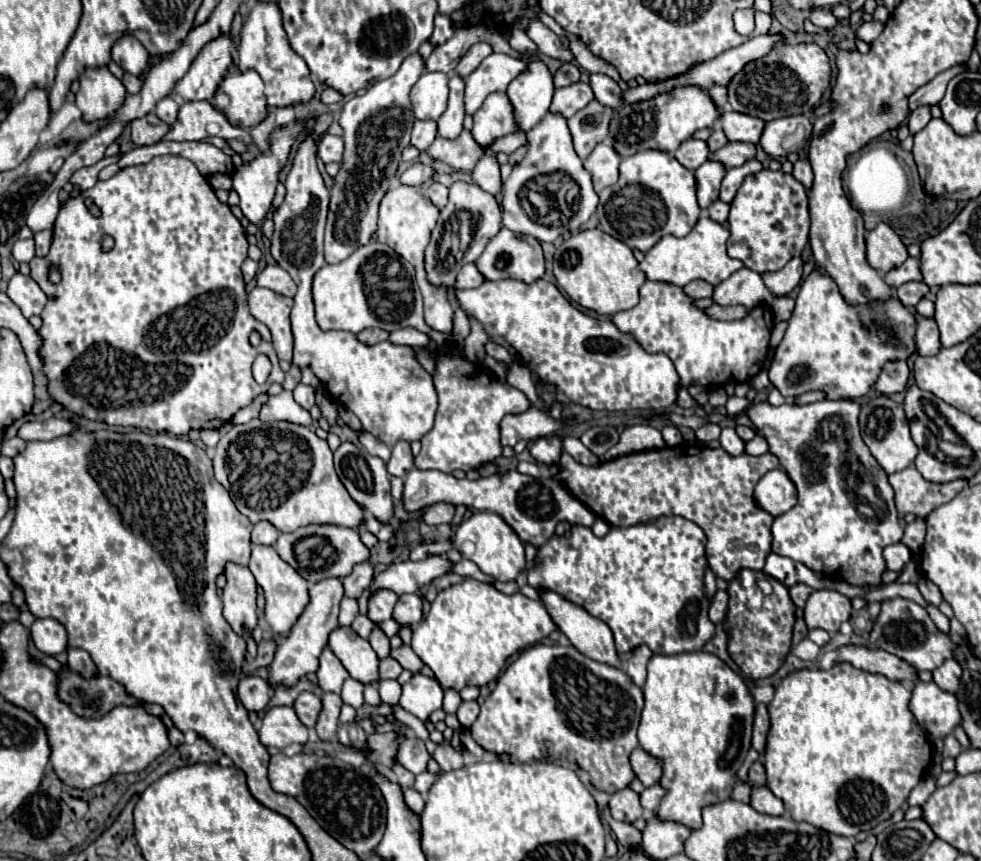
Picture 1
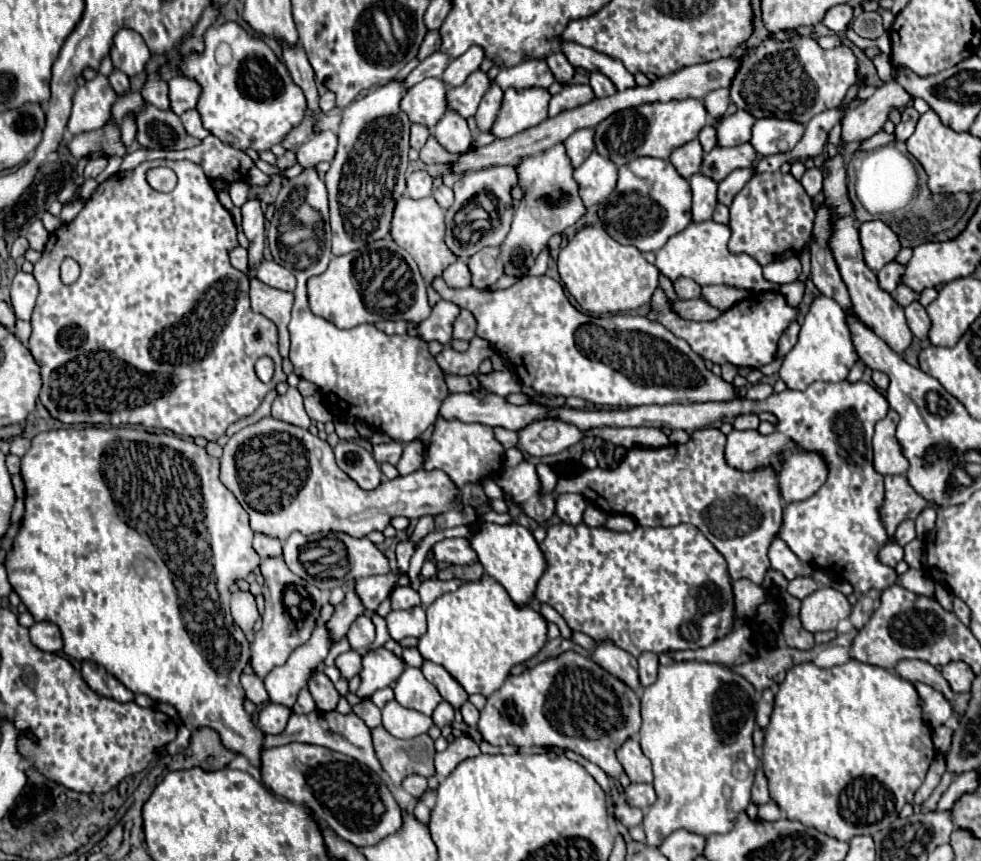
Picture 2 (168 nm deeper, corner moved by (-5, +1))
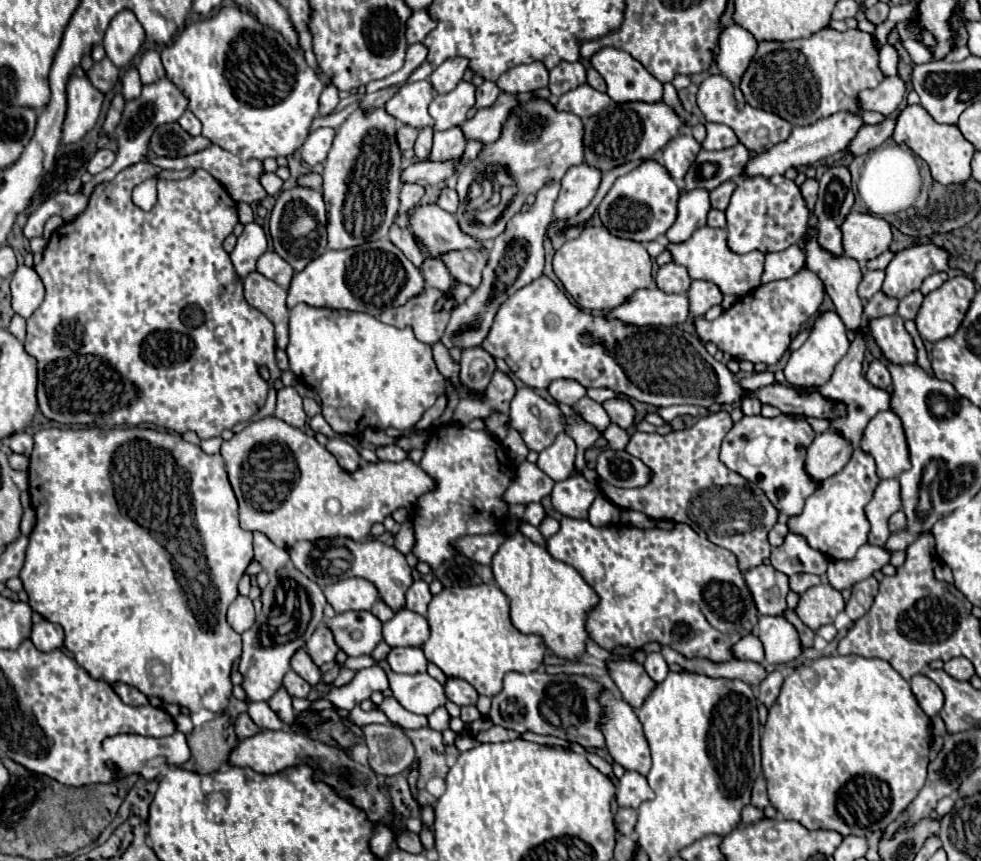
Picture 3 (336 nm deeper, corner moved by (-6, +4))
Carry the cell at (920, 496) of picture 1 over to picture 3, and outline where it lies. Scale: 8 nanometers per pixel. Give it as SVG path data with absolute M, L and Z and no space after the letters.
M897 478L881 480L879 486L875 488L873 500L865 508L867 520L871 522L869 544L875 544L875 546L887 544L887 540L889 540L889 518L897 510L901 510L899 480Z

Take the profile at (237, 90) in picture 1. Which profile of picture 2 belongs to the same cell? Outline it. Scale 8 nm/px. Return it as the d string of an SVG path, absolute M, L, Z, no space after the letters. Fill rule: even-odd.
M234 21L210 27L204 33L204 51L182 55L178 73L194 79L202 87L196 109L200 111L204 129L240 151L270 151L272 145L282 143L284 137L302 123L304 111L308 109L304 93L292 81L292 75L288 75L288 67L284 67L272 43L260 35L248 33ZM220 43L230 47L232 59L226 65L218 65L214 59Z

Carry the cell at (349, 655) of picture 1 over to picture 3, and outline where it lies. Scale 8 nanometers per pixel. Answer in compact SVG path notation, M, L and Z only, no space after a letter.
M391 648L387 656L387 664L393 672L425 672L427 660L423 662L423 652L419 648Z

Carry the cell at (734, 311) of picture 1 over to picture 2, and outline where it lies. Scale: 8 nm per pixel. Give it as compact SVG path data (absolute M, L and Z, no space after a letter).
M668 299L668 303L676 315L690 321L712 321L722 315L716 307L708 305L704 299Z

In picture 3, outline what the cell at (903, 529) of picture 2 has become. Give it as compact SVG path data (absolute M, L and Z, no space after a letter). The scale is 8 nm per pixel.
M899 510L899 512L895 512L891 518L889 518L889 530L891 532L899 532L899 530L905 530L907 528L907 518L905 518L905 514Z

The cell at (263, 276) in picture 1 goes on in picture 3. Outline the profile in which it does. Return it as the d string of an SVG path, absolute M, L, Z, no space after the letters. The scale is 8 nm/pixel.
M265 252L259 260L257 260L257 272L261 272L265 278L277 282L283 288L289 288L295 272L293 268L275 252Z

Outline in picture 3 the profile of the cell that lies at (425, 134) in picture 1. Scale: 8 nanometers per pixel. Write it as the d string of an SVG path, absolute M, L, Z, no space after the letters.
M401 124L399 130L397 130L397 140L399 140L399 144L401 144L401 150L413 148L413 144L415 144L415 140L417 140L417 134L419 134L417 128L407 126L407 124Z

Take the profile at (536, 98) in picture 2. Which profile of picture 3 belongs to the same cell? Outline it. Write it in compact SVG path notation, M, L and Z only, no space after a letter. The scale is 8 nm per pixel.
M501 92L501 96L495 100L493 106L477 110L477 114L471 120L465 120L461 124L461 130L465 132L465 138L481 140L483 144L493 144L501 138L501 130L505 120L509 118L511 110L519 106L519 100L515 94Z

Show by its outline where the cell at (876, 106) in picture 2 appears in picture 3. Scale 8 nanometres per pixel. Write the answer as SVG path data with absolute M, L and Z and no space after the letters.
M837 112L837 116L829 116L825 120L817 120L817 124L805 126L805 128L793 128L789 140L773 146L769 152L759 154L757 158L751 158L745 166L747 176L771 176L771 174L785 174L787 168L797 166L811 166L821 158L827 158L835 152L841 152L849 146L849 142L857 136L859 128L863 126L863 118L859 112Z

